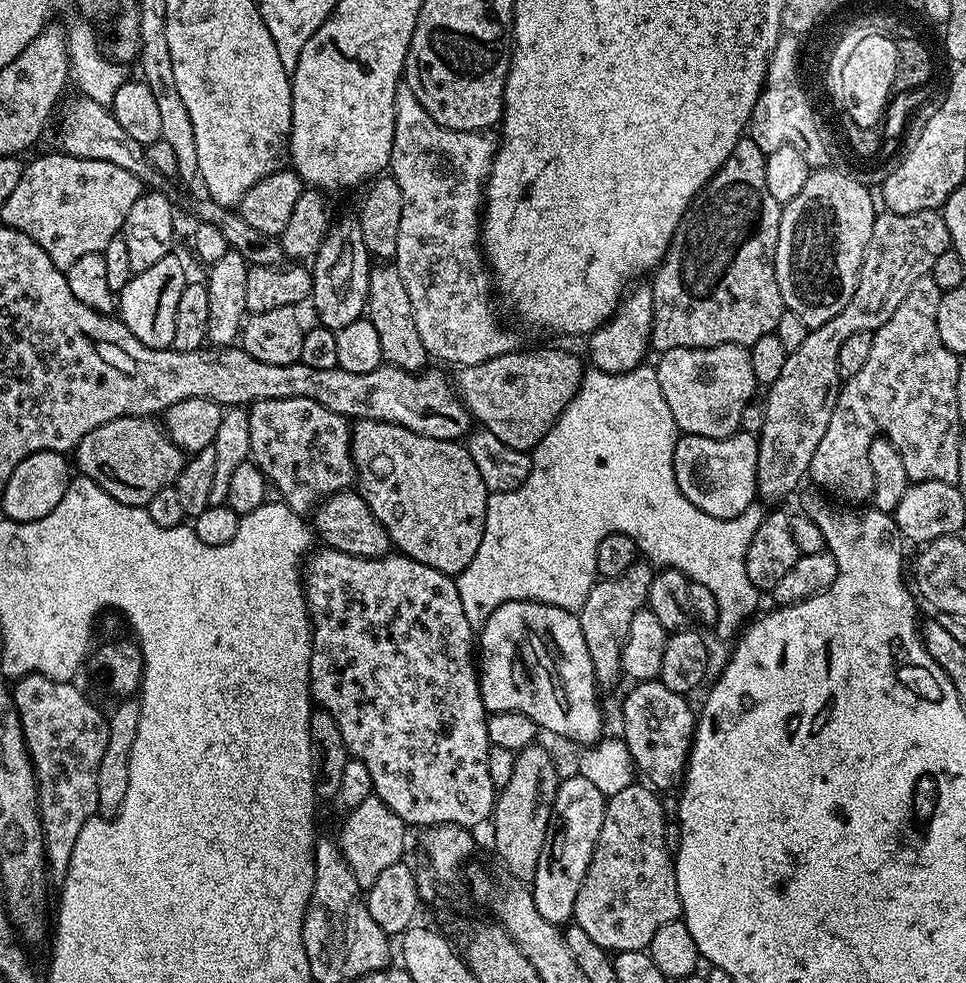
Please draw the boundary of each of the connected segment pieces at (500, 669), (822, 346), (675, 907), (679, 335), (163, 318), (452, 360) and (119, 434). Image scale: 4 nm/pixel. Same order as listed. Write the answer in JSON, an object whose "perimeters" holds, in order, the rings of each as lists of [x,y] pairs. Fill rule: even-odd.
{"perimeters":[[[[536,600],[499,604],[478,632],[478,679],[480,697],[489,713],[521,712],[536,723],[537,729],[544,731],[545,728],[553,737],[573,740],[583,746],[595,745],[601,739],[604,720],[600,717],[600,700],[596,697],[598,681],[590,650],[586,650],[586,638],[582,638],[580,617],[575,611],[539,604]]],[[[852,300],[842,311],[836,313],[834,319],[825,320],[821,328],[811,329],[807,333],[808,337],[796,349],[788,352],[782,374],[778,374],[778,378],[767,389],[768,405],[764,408],[764,429],[760,432],[760,446],[757,451],[756,490],[761,501],[780,500],[801,487],[800,479],[803,476],[805,479],[806,473],[812,467],[814,450],[818,449],[818,442],[822,442],[823,435],[826,434],[830,418],[836,412],[836,401],[842,392],[842,377],[838,370],[838,350],[842,350],[842,342],[846,342],[850,334],[882,327],[892,310],[893,305],[888,302],[862,306],[860,301]]],[[[634,782],[607,797],[602,830],[572,911],[574,923],[582,926],[582,930],[586,930],[586,934],[598,942],[598,946],[607,948],[612,954],[645,951],[658,933],[658,928],[681,915],[680,895],[676,889],[676,865],[670,848],[668,852],[664,845],[664,808],[655,795],[659,796],[651,787]]],[[[742,138],[734,146],[730,158],[716,173],[709,178],[708,183],[701,188],[695,196],[688,209],[684,211],[683,218],[678,222],[674,230],[671,242],[665,249],[662,259],[655,265],[656,277],[650,280],[652,289],[652,333],[650,344],[657,353],[663,354],[675,348],[713,348],[719,344],[738,344],[751,346],[758,342],[758,338],[773,335],[777,331],[780,319],[786,316],[786,305],[782,298],[782,290],[778,286],[776,277],[776,247],[778,246],[778,230],[780,229],[780,214],[782,206],[770,194],[766,186],[766,155],[751,139]]],[[[176,254],[161,258],[159,262],[154,262],[154,266],[150,266],[150,270],[135,273],[128,281],[128,285],[120,291],[118,294],[119,319],[123,320],[127,328],[132,331],[134,338],[138,338],[138,342],[151,348],[172,348],[176,338],[176,311],[185,287],[183,262],[176,257]]],[[[406,86],[396,90],[396,122],[394,124],[394,142],[390,149],[390,175],[398,182],[402,190],[402,216],[398,227],[397,250],[394,266],[406,286],[406,294],[410,294],[410,306],[414,310],[414,323],[418,325],[418,338],[422,338],[422,346],[428,351],[429,357],[437,356],[448,364],[463,366],[466,364],[481,364],[495,356],[501,356],[517,347],[516,340],[500,325],[496,312],[492,309],[492,280],[489,261],[482,251],[482,205],[486,200],[486,181],[492,175],[494,161],[494,146],[487,140],[487,135],[478,132],[455,132],[430,118],[426,110],[414,98],[414,94]]],[[[123,416],[98,426],[98,430],[90,430],[74,449],[79,471],[106,490],[110,498],[131,508],[147,506],[158,490],[175,485],[186,463],[185,453],[156,422],[147,416]]]]}

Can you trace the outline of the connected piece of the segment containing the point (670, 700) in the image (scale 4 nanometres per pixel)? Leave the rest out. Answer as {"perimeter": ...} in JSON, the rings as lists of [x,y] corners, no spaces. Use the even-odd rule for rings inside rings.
{"perimeter":[[[659,679],[643,681],[641,688],[644,689],[640,696],[630,693],[620,708],[620,716],[624,719],[622,739],[630,750],[635,771],[639,775],[641,772],[653,789],[675,789],[685,769],[694,735],[694,708],[684,701],[687,699],[681,693],[670,690]]]}

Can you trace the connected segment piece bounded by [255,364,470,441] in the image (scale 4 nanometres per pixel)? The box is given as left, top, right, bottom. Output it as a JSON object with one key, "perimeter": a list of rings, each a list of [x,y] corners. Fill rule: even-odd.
{"perimeter":[[[259,364],[255,370],[258,391],[266,400],[290,398],[297,395],[298,390],[306,390],[306,395],[311,400],[317,400],[339,416],[356,422],[366,419],[400,424],[412,432],[439,440],[459,441],[470,428],[469,409],[464,407],[450,389],[449,383],[447,386],[436,372],[425,371],[419,378],[413,378],[391,366],[381,366],[366,374],[350,374],[337,367],[330,370],[304,368],[296,373],[296,364]],[[420,378],[421,380],[416,380]]]}

